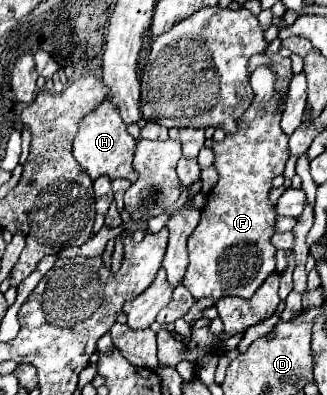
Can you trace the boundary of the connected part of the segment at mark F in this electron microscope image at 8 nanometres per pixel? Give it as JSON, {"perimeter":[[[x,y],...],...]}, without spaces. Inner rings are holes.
{"perimeter":[[[259,66],[251,76],[255,98],[239,118],[237,132],[213,144],[219,182],[207,196],[199,226],[187,240],[189,268],[183,284],[195,298],[195,304],[183,316],[187,326],[203,318],[203,310],[215,306],[223,296],[251,298],[265,278],[275,272],[277,248],[271,244],[271,236],[275,234],[277,210],[269,200],[269,190],[273,178],[283,174],[289,158],[289,138],[279,126],[283,94],[275,88],[275,82],[277,78],[270,75],[269,68]]]}

